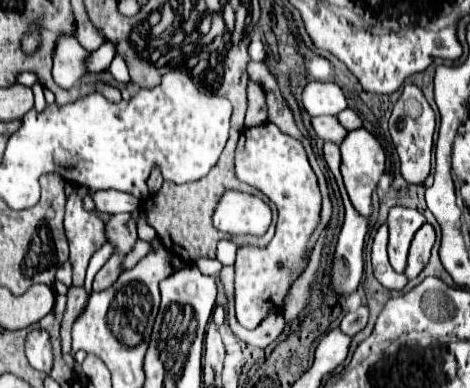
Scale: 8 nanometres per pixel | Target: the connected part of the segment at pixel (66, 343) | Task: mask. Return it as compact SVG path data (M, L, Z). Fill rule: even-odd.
M69 289L67 291L67 307L65 307L65 315L61 321L61 343L62 352L70 354L71 351L71 327L73 321L77 317L77 313L81 311L81 307L85 305L87 293L83 289Z

